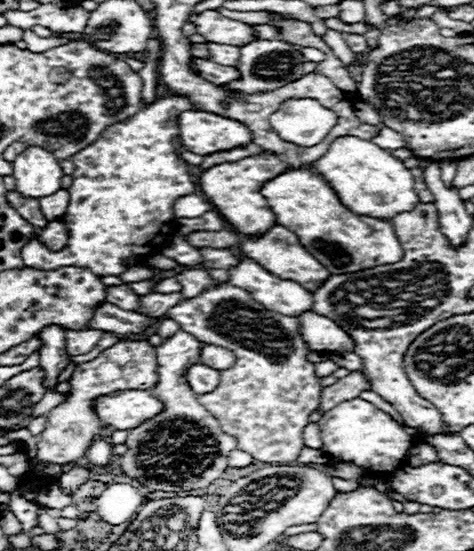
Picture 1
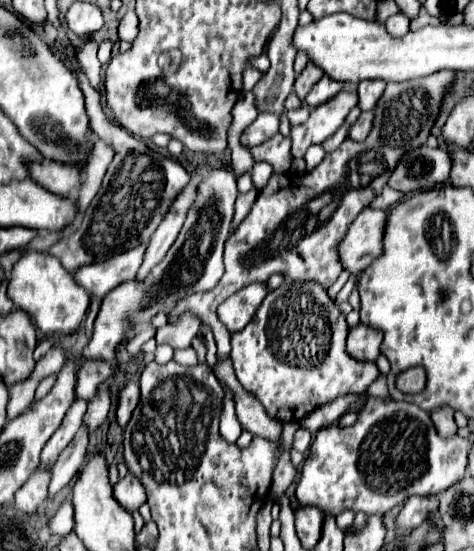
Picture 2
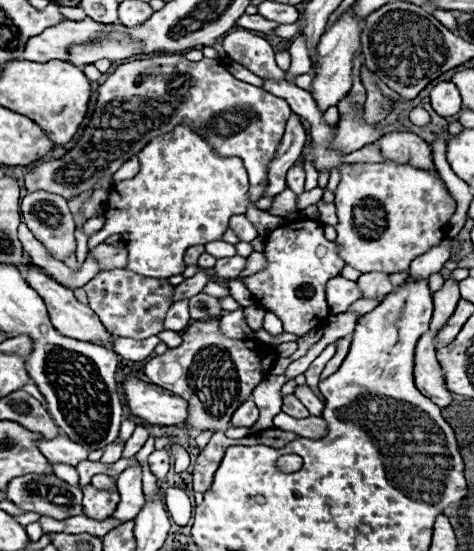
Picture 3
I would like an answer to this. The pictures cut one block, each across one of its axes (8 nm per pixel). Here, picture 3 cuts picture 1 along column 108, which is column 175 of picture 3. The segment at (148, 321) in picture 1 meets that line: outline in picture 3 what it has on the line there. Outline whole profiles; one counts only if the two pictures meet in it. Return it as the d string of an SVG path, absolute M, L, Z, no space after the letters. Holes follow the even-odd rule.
M188 300L174 302L166 314L164 320L164 330L172 332L182 332L190 324L190 314L188 314Z

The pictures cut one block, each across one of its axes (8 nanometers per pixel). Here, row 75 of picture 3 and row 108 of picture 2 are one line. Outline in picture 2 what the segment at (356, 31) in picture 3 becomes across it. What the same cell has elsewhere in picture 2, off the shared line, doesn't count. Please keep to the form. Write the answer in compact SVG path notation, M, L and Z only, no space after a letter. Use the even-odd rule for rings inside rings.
M346 88L338 92L332 100L312 108L310 118L292 128L292 156L304 158L308 146L322 144L328 136L332 136L346 120L348 112L358 104L358 94L354 88Z

